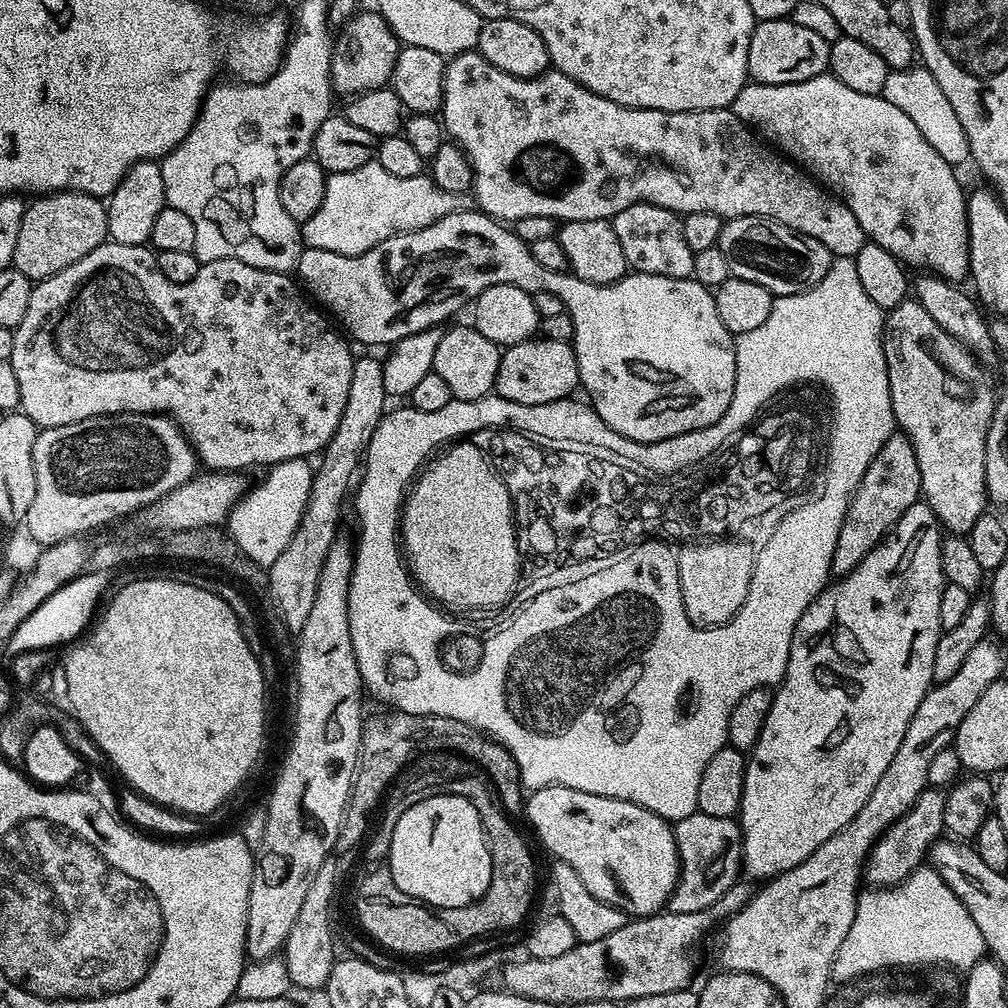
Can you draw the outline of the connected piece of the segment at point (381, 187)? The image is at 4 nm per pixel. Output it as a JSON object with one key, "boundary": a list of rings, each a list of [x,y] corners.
{"boundary":[[[373,159],[366,162],[366,166],[358,166],[358,170],[333,172],[328,176],[322,206],[314,210],[310,219],[303,221],[302,240],[309,248],[330,250],[334,254],[347,256],[361,256],[366,250],[378,246],[378,242],[386,242],[386,238],[422,230],[422,226],[434,226],[438,218],[446,218],[446,214],[451,212],[471,209],[473,204],[471,195],[442,190],[442,186],[432,181],[431,175],[421,174],[414,178],[398,178],[395,174],[388,173],[376,159]]]}

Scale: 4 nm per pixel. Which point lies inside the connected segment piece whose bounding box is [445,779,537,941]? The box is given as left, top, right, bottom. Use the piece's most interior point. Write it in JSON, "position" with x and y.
{"position":[505,904]}

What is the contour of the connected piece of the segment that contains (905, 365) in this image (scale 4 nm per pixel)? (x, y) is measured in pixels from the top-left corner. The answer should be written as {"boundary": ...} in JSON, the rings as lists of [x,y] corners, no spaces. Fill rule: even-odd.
{"boundary":[[[914,298],[903,300],[898,306],[887,309],[884,317],[884,353],[886,354],[886,366],[888,367],[888,377],[890,378],[890,402],[894,410],[897,429],[914,446],[914,454],[918,458],[918,474],[920,475],[920,490],[923,503],[934,510],[934,514],[940,520],[940,527],[950,534],[966,534],[982,518],[982,514],[989,507],[988,491],[986,490],[986,434],[988,433],[988,423],[992,421],[992,415],[996,409],[998,399],[997,389],[992,389],[992,384],[988,381],[988,376],[984,373],[985,365],[977,360],[964,345],[960,344]]]}

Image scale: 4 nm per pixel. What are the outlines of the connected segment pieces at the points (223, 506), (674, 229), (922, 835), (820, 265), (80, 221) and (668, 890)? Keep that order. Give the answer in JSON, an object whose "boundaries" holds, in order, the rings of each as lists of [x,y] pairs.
{"boundaries":[[[[201,471],[182,486],[170,490],[162,499],[155,500],[140,509],[138,519],[145,524],[145,529],[153,533],[164,531],[190,530],[196,527],[220,526],[227,521],[232,513],[232,507],[243,500],[249,491],[250,483],[243,471],[239,472],[213,472]]],[[[635,204],[626,206],[626,210],[613,216],[610,222],[614,226],[614,234],[618,234],[622,254],[626,254],[626,262],[632,272],[658,274],[662,278],[682,278],[683,280],[692,276],[696,254],[690,250],[690,246],[686,246],[686,238],[682,238],[682,219],[677,213],[653,204]]],[[[925,788],[922,794],[918,794],[918,802],[914,802],[902,818],[898,818],[877,838],[866,865],[866,880],[872,883],[869,885],[895,888],[929,859],[932,845],[941,839],[944,832],[944,797],[945,793],[939,788]]],[[[739,216],[725,220],[718,246],[722,254],[726,254],[726,262],[730,262],[732,275],[766,286],[773,297],[793,296],[810,290],[826,278],[834,259],[832,251],[818,242],[818,238],[803,236],[801,232],[764,216]]],[[[49,192],[35,197],[22,214],[22,222],[18,226],[18,242],[14,242],[14,254],[11,267],[17,268],[26,278],[39,282],[66,270],[66,266],[74,266],[78,258],[86,258],[90,250],[108,240],[108,210],[105,201],[99,196],[82,194],[81,192]]],[[[550,786],[549,788],[537,788],[527,797],[526,820],[532,823],[532,828],[536,831],[537,838],[553,852],[553,857],[556,860],[566,862],[566,866],[571,866],[578,874],[578,878],[582,878],[582,883],[585,884],[586,890],[590,890],[590,894],[594,894],[594,898],[598,898],[615,908],[620,908],[624,911],[625,917],[639,918],[641,916],[654,916],[667,905],[669,898],[672,897],[676,880],[680,877],[680,855],[676,849],[676,833],[673,825],[669,821],[663,820],[658,814],[654,814],[650,810],[646,810],[629,800],[606,798],[605,796],[590,794],[582,790],[574,790],[566,786]]]]}

